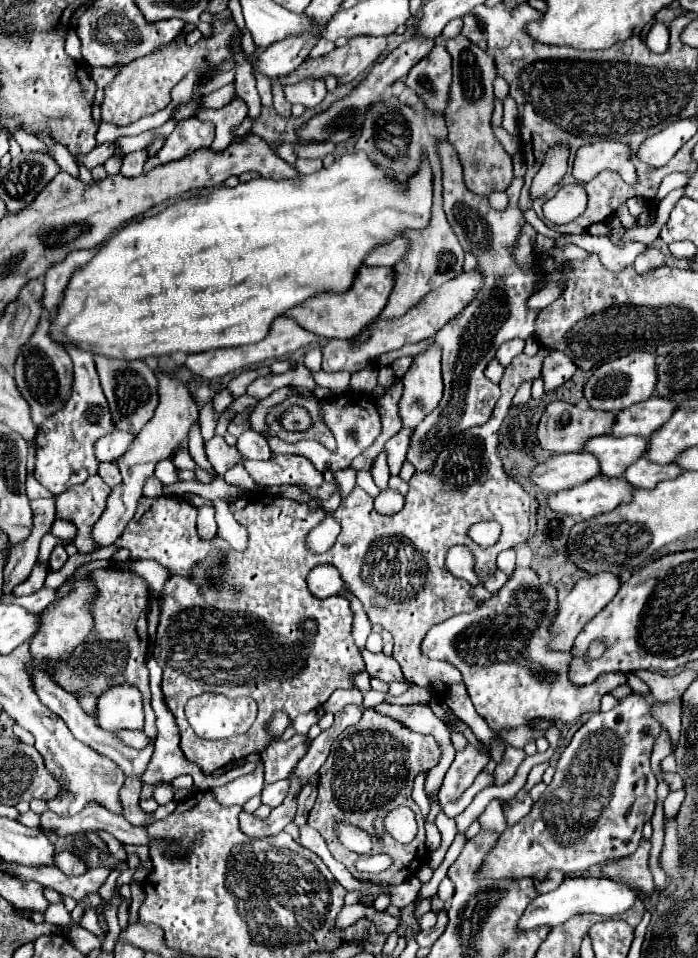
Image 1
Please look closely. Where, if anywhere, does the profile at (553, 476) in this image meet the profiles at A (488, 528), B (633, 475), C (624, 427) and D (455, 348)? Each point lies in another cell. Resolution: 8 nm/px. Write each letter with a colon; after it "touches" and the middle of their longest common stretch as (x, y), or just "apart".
A: apart
B: apart
C: apart
D: apart

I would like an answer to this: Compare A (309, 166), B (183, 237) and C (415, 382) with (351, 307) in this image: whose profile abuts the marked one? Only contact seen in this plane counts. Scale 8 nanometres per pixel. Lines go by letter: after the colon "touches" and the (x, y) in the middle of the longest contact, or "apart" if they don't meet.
A: apart
B: touches (329, 293)
C: apart

